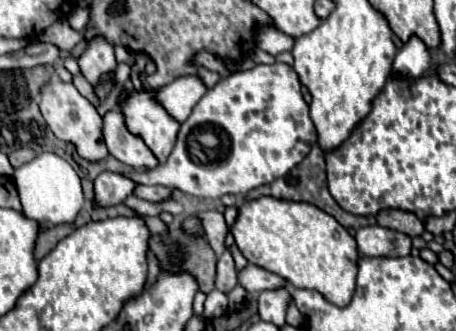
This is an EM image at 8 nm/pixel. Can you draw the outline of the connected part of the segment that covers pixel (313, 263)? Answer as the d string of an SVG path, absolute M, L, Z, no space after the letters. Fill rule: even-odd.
M259 198L239 206L239 218L231 228L243 256L295 288L311 288L335 306L347 306L355 292L359 250L355 238L327 212L305 202Z

